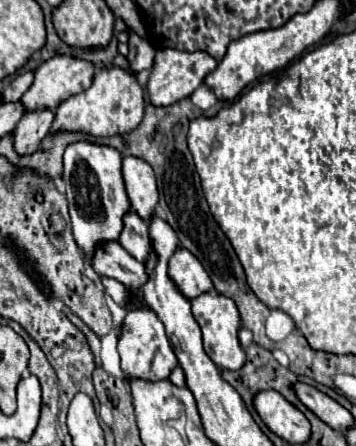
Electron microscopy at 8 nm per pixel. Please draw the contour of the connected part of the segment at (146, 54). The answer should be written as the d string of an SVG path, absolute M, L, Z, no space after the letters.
M130 27L126 29L126 33L130 35L128 39L128 47L130 47L130 53L128 53L128 61L130 61L130 67L140 73L144 69L150 69L152 63L154 63L154 47L142 39L136 31L132 31Z

